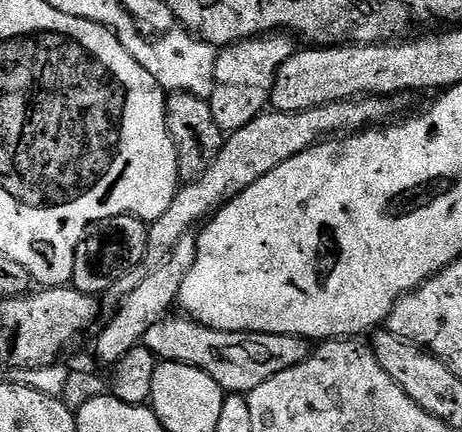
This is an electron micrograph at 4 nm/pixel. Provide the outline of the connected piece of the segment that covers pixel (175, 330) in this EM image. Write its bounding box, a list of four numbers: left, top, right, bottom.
[145,313,311,396]

